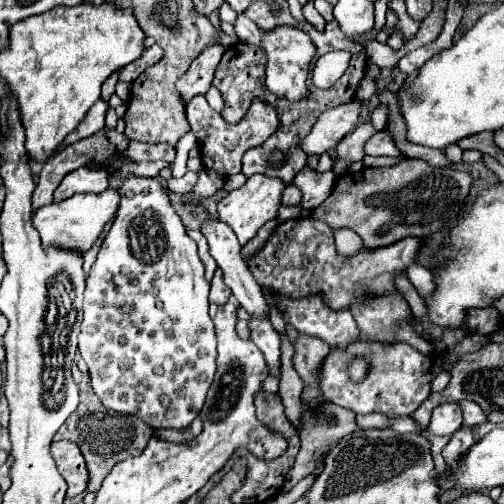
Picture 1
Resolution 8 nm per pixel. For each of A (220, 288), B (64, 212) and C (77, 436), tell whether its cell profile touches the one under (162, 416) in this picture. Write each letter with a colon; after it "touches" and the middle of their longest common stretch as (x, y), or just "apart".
A: touches (209, 291)
B: touches (119, 200)
C: touches (113, 410)

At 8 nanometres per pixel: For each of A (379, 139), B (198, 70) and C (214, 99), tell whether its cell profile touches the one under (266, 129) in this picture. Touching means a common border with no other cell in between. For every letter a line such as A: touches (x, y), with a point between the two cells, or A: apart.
A: apart
B: touches (192, 98)
C: touches (210, 105)

